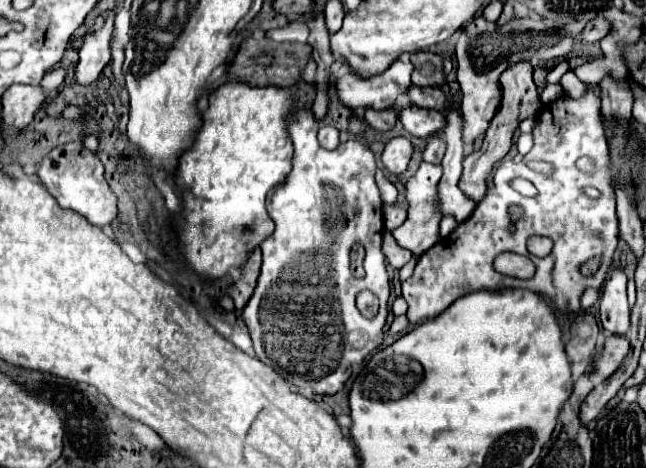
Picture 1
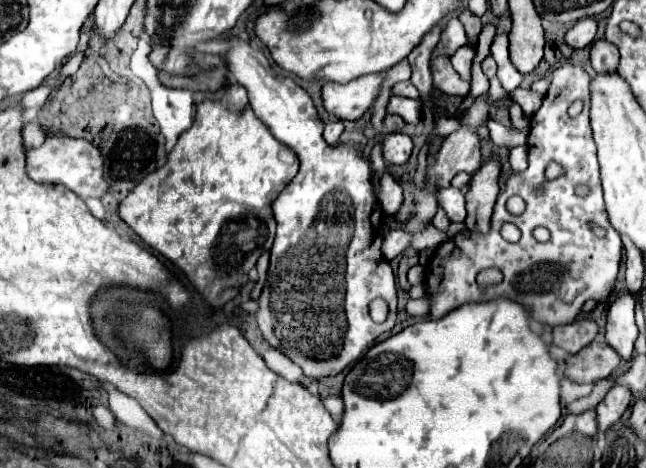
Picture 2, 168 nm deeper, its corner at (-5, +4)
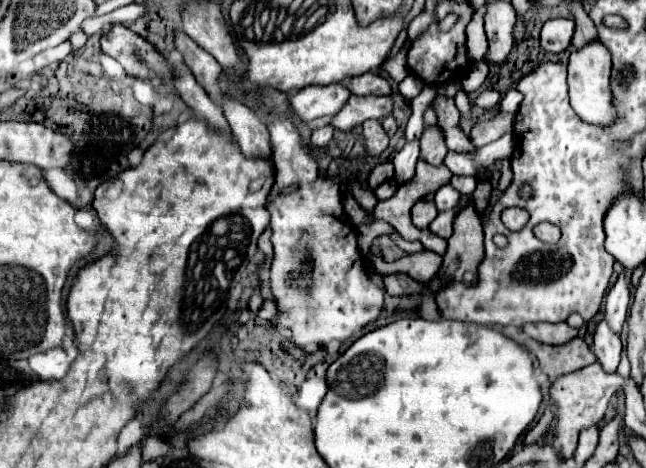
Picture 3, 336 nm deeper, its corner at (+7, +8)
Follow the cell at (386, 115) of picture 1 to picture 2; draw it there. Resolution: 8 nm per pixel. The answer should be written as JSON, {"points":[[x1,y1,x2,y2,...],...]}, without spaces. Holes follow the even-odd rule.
{"points":[[386,116,384,118,384,132,400,132,406,122,400,116]]}

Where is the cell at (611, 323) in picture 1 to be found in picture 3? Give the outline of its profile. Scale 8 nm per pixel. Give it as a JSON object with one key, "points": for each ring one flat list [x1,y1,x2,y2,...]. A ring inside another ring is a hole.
{"points":[[600,320,596,332,594,332,594,344,592,352,596,354,598,362,606,372,614,372,620,364,620,352,622,352,622,342,620,334,616,334,606,320]]}

